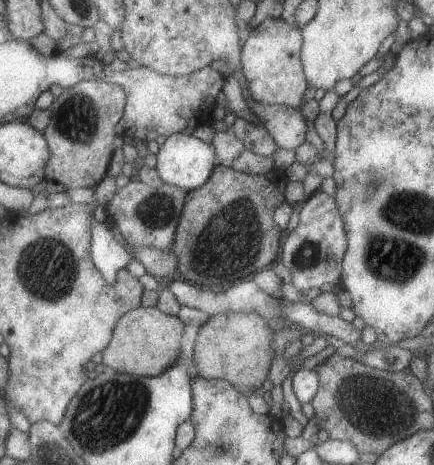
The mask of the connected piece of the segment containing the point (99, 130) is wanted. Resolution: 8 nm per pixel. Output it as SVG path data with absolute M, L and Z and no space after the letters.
M86 80L71 88L65 88L65 92L57 98L52 107L51 124L45 131L53 151L47 169L47 179L62 183L66 189L80 189L80 187L84 189L84 187L97 187L104 177L116 170L112 159L121 141L118 129L126 115L128 100L126 88L110 82Z

